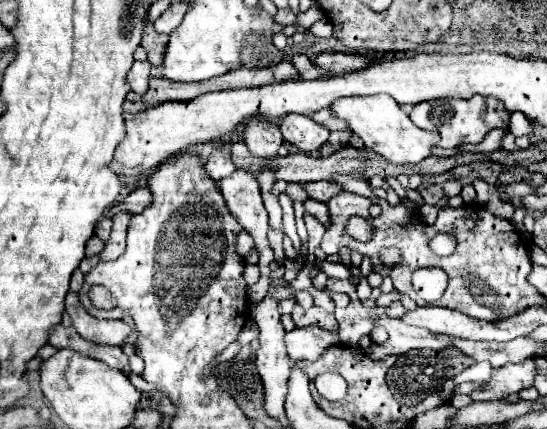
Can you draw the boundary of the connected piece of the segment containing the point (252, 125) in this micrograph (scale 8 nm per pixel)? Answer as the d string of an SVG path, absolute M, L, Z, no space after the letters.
M250 120L244 132L244 142L256 158L274 158L284 138L280 128L270 120Z

